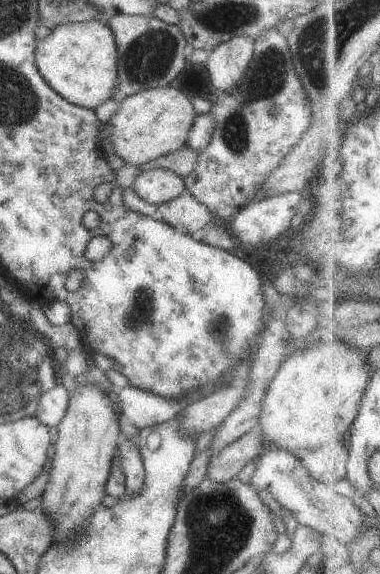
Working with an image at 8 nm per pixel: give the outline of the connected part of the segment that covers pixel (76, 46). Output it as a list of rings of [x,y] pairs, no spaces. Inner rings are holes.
[[[82,20],[51,28],[51,33],[37,41],[33,60],[40,77],[62,99],[93,110],[110,99],[117,82],[117,51],[110,28],[102,22]]]

